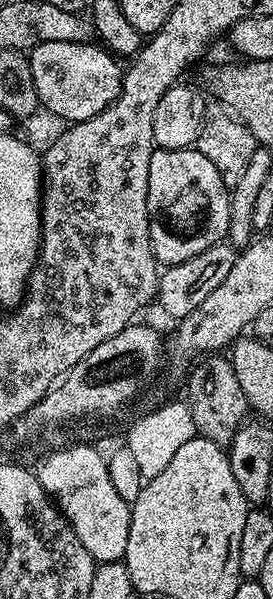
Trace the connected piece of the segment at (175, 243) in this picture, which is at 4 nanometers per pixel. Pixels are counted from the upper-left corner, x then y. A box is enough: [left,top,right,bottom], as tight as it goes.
[148,148,230,267]

